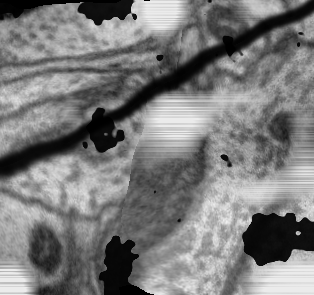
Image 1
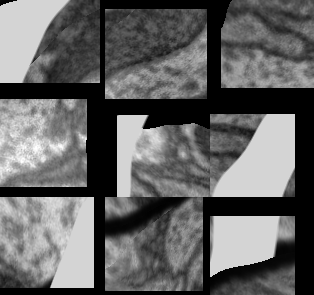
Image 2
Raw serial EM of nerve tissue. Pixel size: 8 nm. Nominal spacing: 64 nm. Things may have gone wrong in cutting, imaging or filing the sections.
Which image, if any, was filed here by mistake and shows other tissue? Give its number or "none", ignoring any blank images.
none

